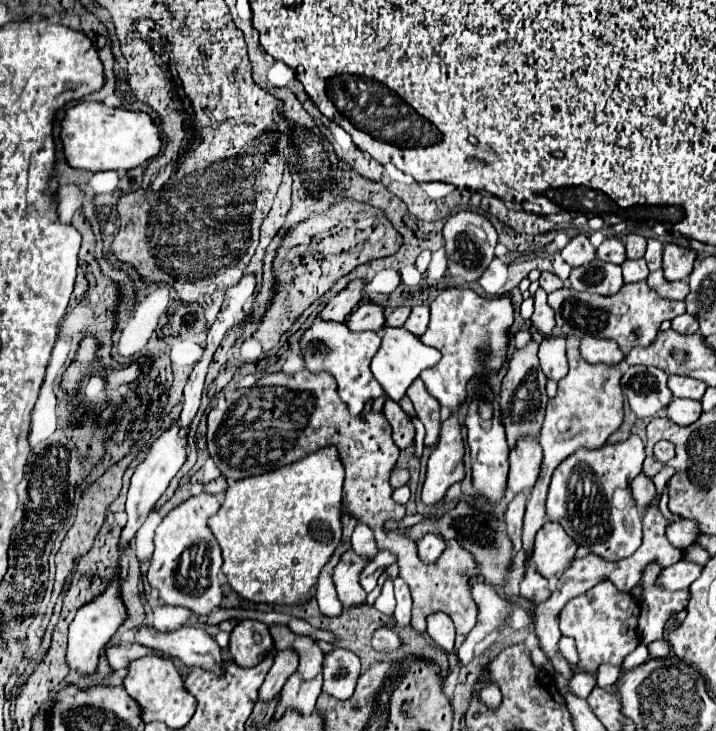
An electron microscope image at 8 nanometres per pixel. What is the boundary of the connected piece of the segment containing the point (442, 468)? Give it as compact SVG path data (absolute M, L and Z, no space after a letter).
M452 414L448 420L442 422L440 440L434 446L428 458L428 472L422 488L422 504L434 506L438 504L446 490L464 478L464 442L460 434L460 426L456 416Z

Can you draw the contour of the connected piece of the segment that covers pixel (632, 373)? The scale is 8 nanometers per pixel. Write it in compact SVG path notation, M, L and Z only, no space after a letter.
M630 366L622 374L622 394L638 418L656 416L672 400L666 378L666 372L648 366Z

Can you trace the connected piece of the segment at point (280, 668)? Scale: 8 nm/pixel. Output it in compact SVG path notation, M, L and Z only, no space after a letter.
M292 650L276 652L274 664L272 664L272 668L270 668L264 684L262 684L260 690L258 690L258 698L260 698L262 702L274 700L274 698L280 694L286 678L288 678L296 668L298 668L298 656L296 656Z

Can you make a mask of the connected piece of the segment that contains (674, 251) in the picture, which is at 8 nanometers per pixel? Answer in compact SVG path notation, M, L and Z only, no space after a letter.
M668 244L664 246L664 256L662 256L662 270L664 270L664 278L668 282L674 280L686 280L692 272L692 264L694 264L696 254L692 250L680 248L676 244Z

